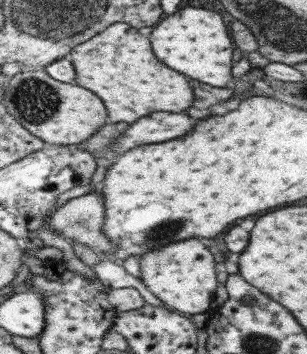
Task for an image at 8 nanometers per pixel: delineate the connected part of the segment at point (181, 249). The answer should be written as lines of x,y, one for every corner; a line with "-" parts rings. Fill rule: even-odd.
197,239
169,243
165,247
151,249
139,258
141,282
145,288
163,304
163,307
179,314
195,315
209,311
208,306
217,285
213,269
211,253

